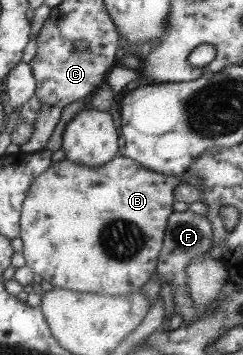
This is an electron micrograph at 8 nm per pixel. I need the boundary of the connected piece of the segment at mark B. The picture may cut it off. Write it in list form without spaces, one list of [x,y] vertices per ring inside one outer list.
[[[116,155],[110,162],[102,164],[102,166],[82,166],[82,164],[74,164],[70,160],[60,160],[60,162],[52,163],[30,186],[26,192],[26,198],[22,202],[22,210],[20,217],[20,238],[23,240],[22,252],[25,256],[25,264],[35,272],[37,279],[44,279],[51,282],[55,288],[64,288],[64,290],[74,290],[74,292],[92,292],[92,294],[126,294],[126,292],[134,292],[141,290],[142,286],[150,280],[152,273],[158,264],[159,254],[162,250],[168,219],[173,213],[174,188],[182,183],[180,176],[168,176],[158,172],[152,172],[148,168],[142,168],[138,162],[132,158],[126,158],[123,155]]]

